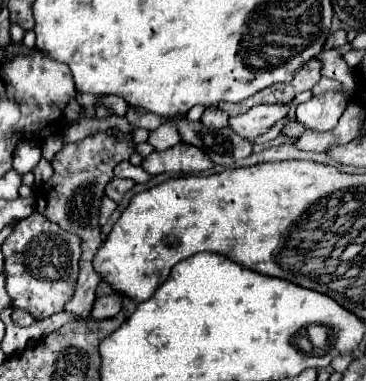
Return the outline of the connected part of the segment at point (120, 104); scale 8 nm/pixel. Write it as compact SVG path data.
M109 95L102 99L99 99L95 106L106 106L110 108L113 115L125 116L126 110L128 109L128 104L126 101L118 95Z

